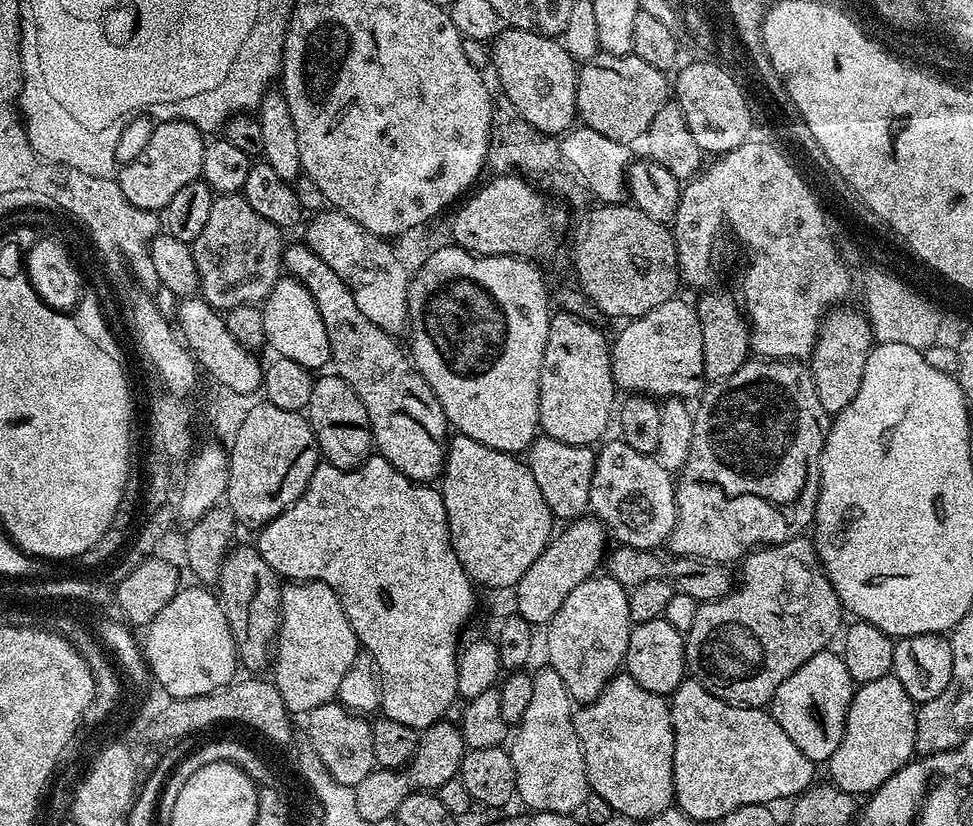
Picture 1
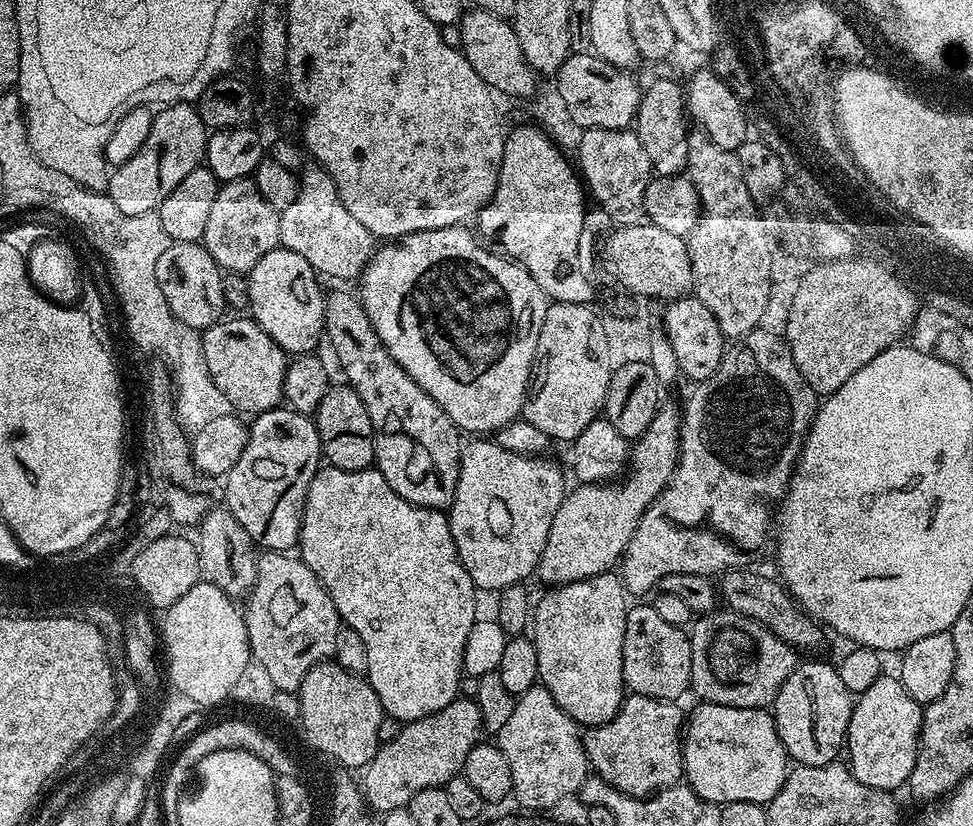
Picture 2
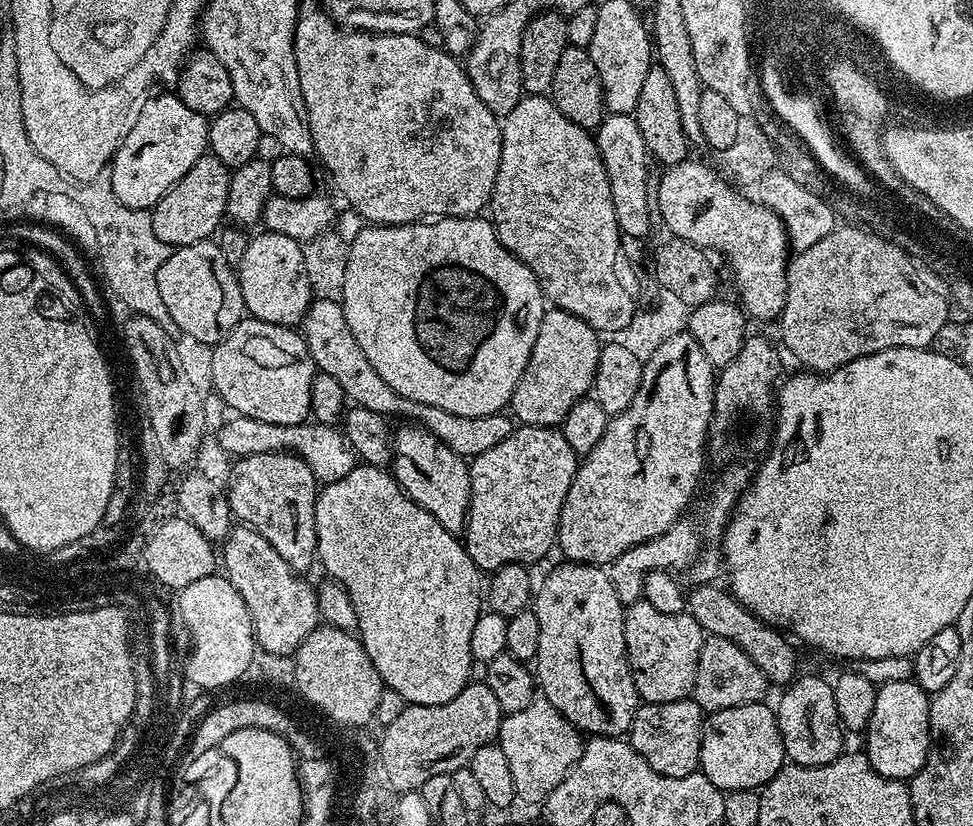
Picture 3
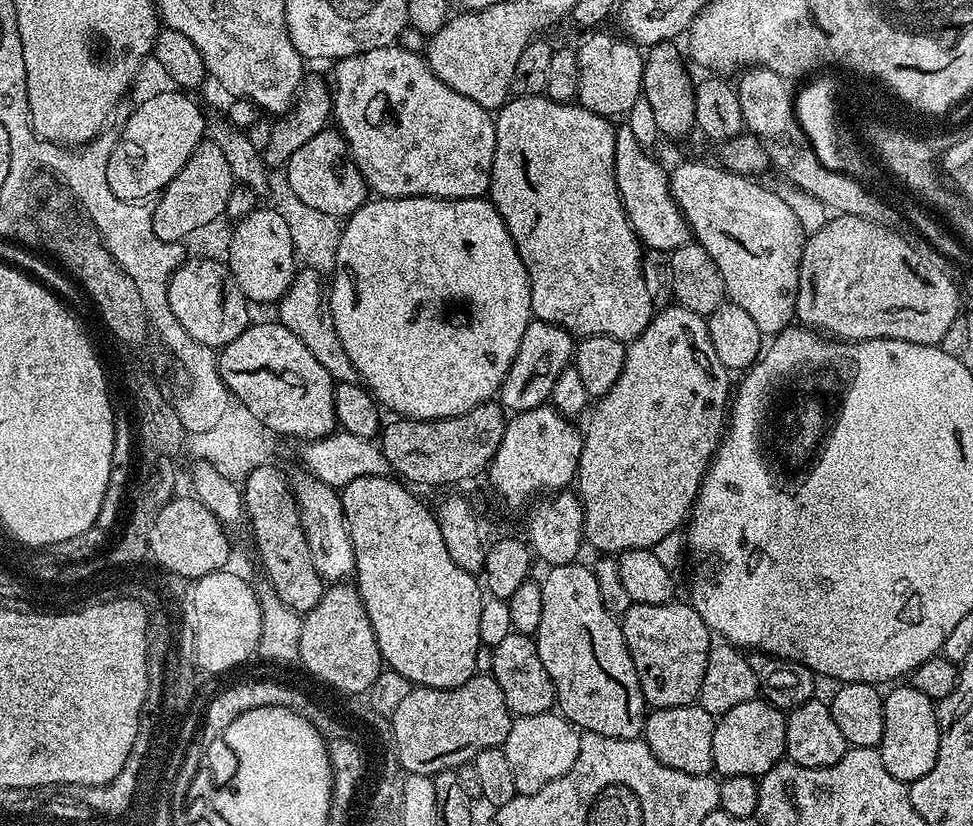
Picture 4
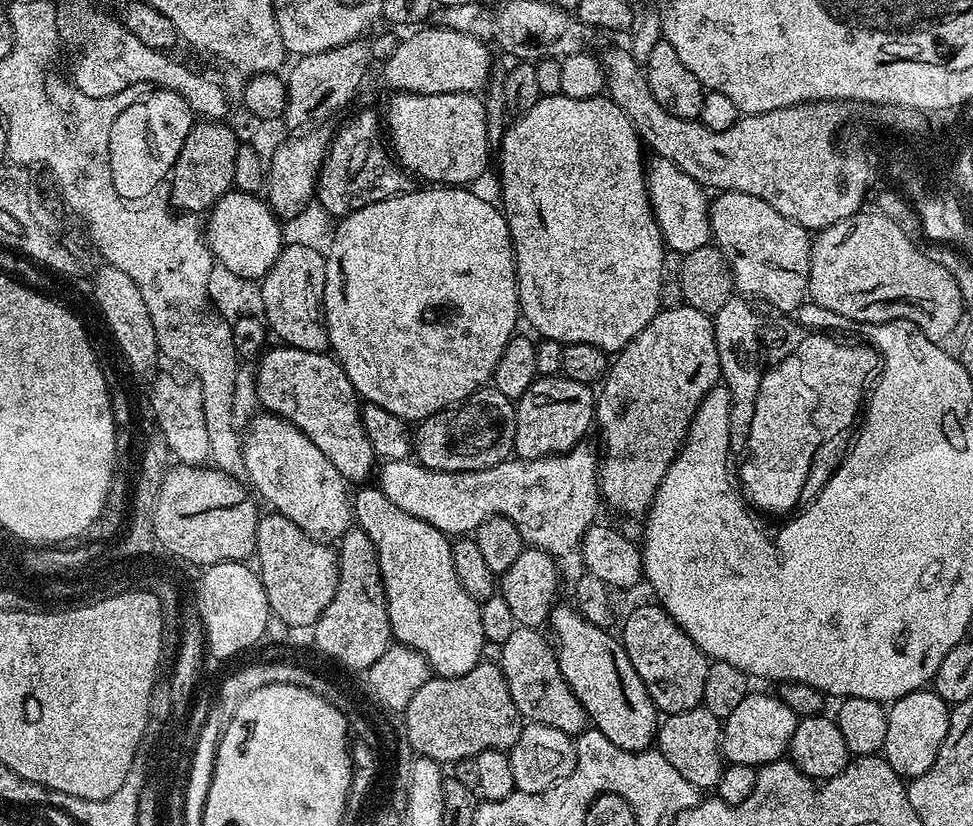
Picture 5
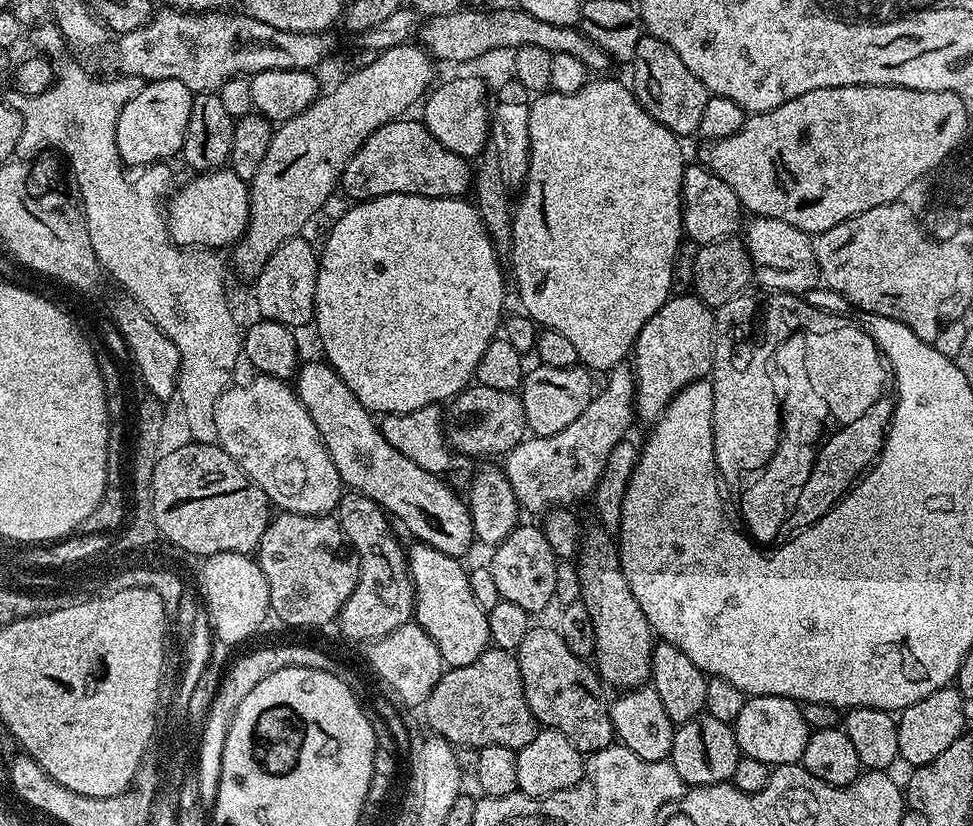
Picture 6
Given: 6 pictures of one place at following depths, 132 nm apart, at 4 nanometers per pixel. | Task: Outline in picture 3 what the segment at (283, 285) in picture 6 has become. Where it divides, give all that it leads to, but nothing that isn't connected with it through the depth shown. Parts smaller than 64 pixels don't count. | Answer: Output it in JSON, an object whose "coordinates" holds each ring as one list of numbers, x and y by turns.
{"coordinates":[[313,299,302,321,302,335,310,358,315,362,317,369,330,374,330,378,335,378,338,386,342,386,345,397,355,407,365,408,385,418,401,416,404,419,401,421,415,422,430,434,434,434,434,438,438,438,438,442,450,446,450,450,454,450,454,454,465,458,475,458,486,454,486,450,490,450,493,446,498,446,498,442,510,438,514,420,511,415,504,412,478,414,477,416,450,414,450,410,442,410,438,406,426,406,426,402,414,402,410,398,398,394,398,390,386,386,386,382,382,382,378,370,374,370,374,366,370,366,370,358,366,358,366,354,362,354,362,346,358,346,358,342,354,342,354,334,350,334,344,306,339,300]]}

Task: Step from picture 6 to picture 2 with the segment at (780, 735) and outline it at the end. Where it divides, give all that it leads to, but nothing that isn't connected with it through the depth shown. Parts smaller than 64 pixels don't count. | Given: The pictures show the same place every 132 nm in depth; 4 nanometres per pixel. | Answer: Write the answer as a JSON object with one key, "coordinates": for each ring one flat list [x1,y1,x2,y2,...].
{"coordinates":[[707,702,697,703,697,708,693,710,692,716,687,717,684,735,684,774,683,779,688,787,694,790,694,794,698,794,698,798,702,798,706,802,717,806,723,806,730,802,754,802,755,804,767,805,769,800,775,798,778,790,784,784,784,779,788,777,790,771,790,757,786,749,782,746,782,738,778,738,778,730,776,729,776,719,772,716,771,711,763,708,735,708,734,706,722,706,721,704,709,704]]}

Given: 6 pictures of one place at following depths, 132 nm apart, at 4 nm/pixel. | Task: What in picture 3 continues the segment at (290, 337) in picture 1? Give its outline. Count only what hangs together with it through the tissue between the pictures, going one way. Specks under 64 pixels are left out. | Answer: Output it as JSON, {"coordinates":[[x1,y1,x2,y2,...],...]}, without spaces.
{"coordinates":[[267,230,261,233,261,236,253,235,249,239,238,269,247,315,253,320,271,324,299,325,314,299,304,273,301,241]]}

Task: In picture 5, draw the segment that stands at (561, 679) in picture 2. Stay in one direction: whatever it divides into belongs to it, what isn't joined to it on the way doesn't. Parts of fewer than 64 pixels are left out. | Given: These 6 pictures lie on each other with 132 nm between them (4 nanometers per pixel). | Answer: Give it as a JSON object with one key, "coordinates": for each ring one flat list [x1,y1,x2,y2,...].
{"coordinates":[[557,603,552,609,550,617,550,628,556,631,560,639,558,643,558,655,560,658,560,669,570,686,570,690,578,698,578,702,584,707,591,727,595,731,606,734,614,746,631,752,646,752,653,747,658,727,658,709,655,702,650,698,642,678,638,678,638,670,630,662,623,643,611,635,609,629,594,626,594,622,586,622,582,614,576,611,571,603]]}

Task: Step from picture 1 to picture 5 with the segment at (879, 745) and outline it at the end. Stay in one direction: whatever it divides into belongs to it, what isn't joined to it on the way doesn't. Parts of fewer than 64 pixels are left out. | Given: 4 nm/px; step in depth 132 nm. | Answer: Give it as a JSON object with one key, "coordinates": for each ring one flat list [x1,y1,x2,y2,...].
{"coordinates":[[921,690,891,701,887,709,886,742,882,753,885,762,901,778,926,774,926,770,934,766,938,750,942,750,942,742,946,742,952,717,950,705,936,691]]}

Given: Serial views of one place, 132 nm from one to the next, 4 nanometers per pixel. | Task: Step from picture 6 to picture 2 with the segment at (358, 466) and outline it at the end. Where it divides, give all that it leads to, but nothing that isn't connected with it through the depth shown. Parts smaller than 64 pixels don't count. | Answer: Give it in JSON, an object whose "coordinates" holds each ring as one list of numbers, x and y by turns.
{"coordinates":[[221,319,219,324,212,324,202,332,201,346,209,377,237,413,269,412,283,401,289,357,278,346,278,342,270,338,270,334,257,326,255,320,228,319]]}

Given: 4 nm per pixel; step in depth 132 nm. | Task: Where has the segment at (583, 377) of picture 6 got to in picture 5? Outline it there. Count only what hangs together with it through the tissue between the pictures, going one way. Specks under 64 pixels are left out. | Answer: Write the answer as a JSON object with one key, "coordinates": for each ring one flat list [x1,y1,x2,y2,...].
{"coordinates":[[566,375,540,376,529,386,526,394,515,401,516,433,514,452,521,460,556,456,568,452,585,439,588,427,596,419,597,393,582,382,574,382]]}

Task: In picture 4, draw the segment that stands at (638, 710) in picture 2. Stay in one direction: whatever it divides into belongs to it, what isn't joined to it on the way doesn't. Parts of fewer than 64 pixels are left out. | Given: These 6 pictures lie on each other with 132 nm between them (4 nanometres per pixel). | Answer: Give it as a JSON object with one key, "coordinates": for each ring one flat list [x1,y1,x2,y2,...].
{"coordinates":[[699,703,673,708,652,708,645,715,642,738,650,746,658,762,686,774,707,776,713,771,715,729,716,720]]}

